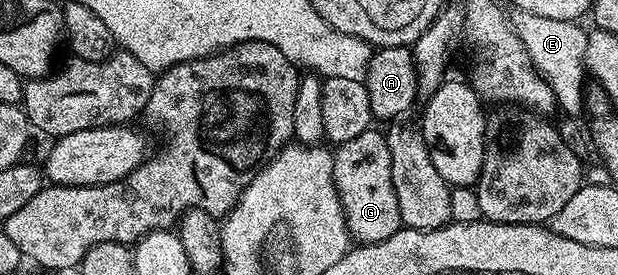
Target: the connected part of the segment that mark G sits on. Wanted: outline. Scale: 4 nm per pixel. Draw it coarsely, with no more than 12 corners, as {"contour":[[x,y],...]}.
{"contour":[[382,132],[333,151],[354,240],[402,230]]}

